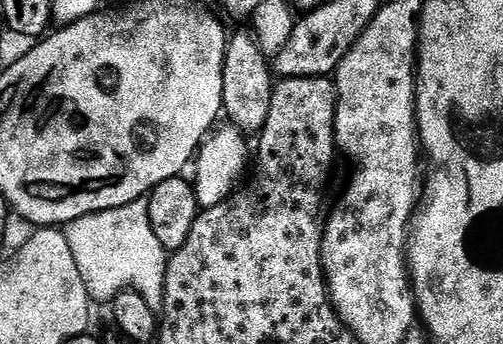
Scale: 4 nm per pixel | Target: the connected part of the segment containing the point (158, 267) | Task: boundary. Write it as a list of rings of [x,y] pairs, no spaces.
[[[138,197],[133,203],[125,203],[125,207],[97,211],[70,221],[65,234],[92,302],[111,303],[118,293],[130,291],[141,295],[151,309],[162,310],[169,253],[153,233],[147,197]]]

